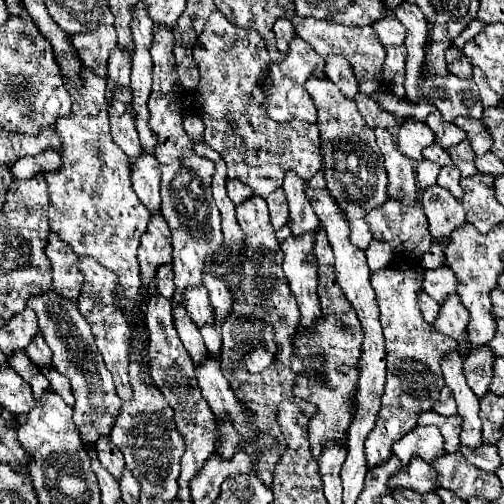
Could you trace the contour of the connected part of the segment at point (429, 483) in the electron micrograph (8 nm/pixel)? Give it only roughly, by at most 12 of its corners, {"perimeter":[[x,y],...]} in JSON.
{"perimeter":[[412,456],[408,470],[392,480],[394,488],[430,494],[440,486],[432,464]]}

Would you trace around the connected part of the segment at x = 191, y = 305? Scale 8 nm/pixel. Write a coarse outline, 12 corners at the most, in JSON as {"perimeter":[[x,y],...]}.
{"perimeter":[[188,290],[184,308],[196,328],[216,324],[208,290]]}

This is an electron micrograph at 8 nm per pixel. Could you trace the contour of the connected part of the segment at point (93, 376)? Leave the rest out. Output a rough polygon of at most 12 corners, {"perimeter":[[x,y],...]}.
{"perimeter":[[28,298],[70,380],[84,442],[110,434],[120,398],[74,302]]}

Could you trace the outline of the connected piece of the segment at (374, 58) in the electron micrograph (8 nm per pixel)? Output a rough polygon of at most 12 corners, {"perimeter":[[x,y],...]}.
{"perimeter":[[292,18],[322,58],[348,60],[362,94],[380,88],[386,50],[370,26]]}

